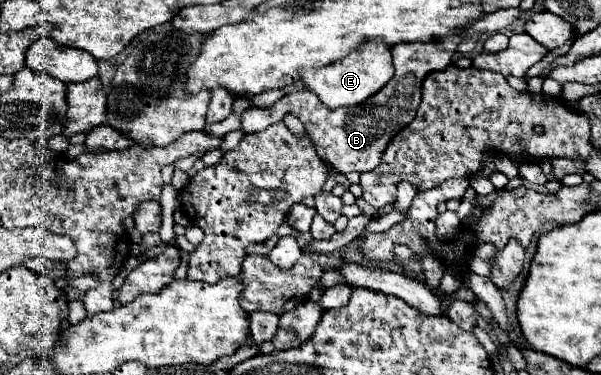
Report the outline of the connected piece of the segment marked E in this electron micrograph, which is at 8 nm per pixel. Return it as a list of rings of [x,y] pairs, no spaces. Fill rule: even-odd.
[[[374,39],[362,43],[356,51],[352,51],[340,61],[334,61],[322,69],[302,71],[300,79],[308,85],[310,91],[314,91],[320,97],[324,105],[328,105],[330,109],[338,109],[338,107],[352,107],[366,101],[368,97],[378,93],[392,77],[394,77],[392,49],[382,39]]]

